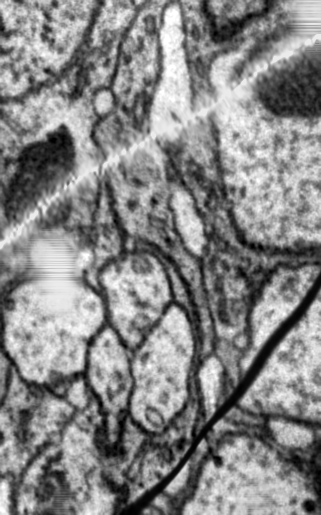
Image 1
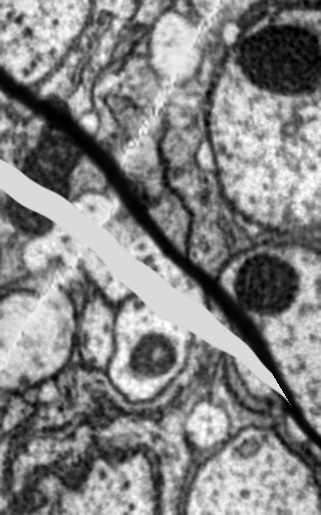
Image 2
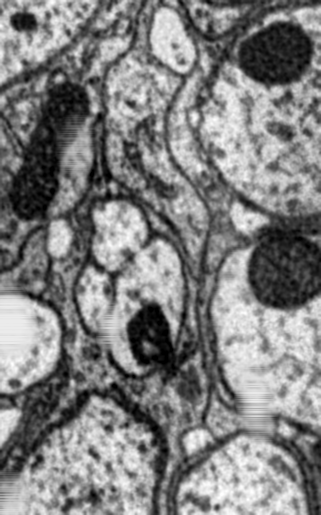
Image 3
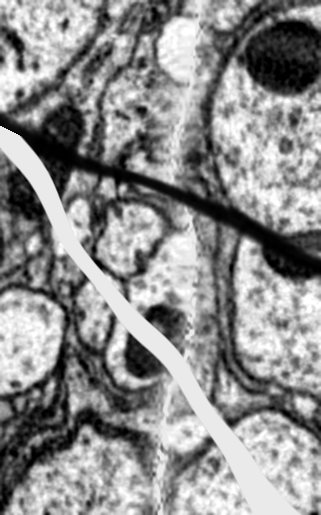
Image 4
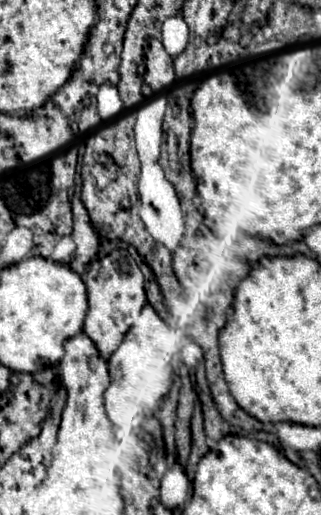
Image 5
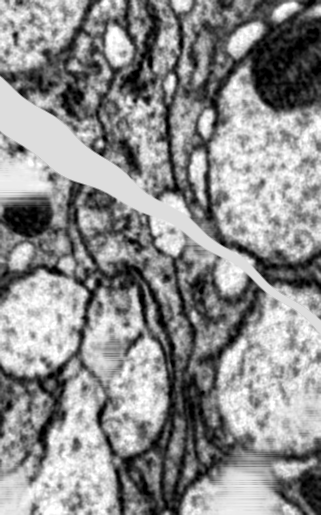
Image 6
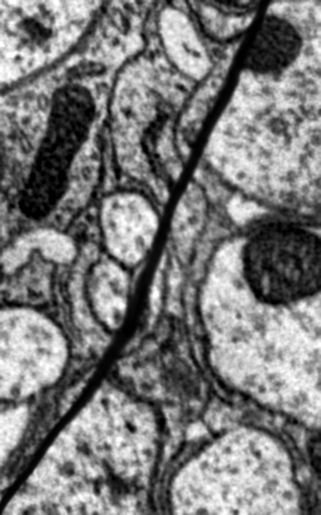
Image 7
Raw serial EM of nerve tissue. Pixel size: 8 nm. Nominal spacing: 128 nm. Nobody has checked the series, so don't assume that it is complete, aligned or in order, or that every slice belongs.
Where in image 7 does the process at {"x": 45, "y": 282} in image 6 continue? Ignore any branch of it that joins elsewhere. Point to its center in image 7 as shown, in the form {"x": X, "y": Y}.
{"x": 14, "y": 351}

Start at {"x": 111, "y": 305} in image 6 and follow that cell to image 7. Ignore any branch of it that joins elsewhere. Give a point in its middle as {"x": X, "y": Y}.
{"x": 130, "y": 225}

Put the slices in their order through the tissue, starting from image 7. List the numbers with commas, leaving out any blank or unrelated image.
7, 3, 4, 2, 1, 5, 6

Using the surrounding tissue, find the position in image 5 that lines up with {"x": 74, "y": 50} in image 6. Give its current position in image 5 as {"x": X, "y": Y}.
{"x": 66, "y": 87}

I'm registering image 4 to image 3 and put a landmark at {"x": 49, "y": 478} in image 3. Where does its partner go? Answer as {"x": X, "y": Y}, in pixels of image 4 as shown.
{"x": 41, "y": 485}

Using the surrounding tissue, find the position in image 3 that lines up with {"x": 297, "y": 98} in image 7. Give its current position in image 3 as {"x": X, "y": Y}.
{"x": 305, "y": 102}

